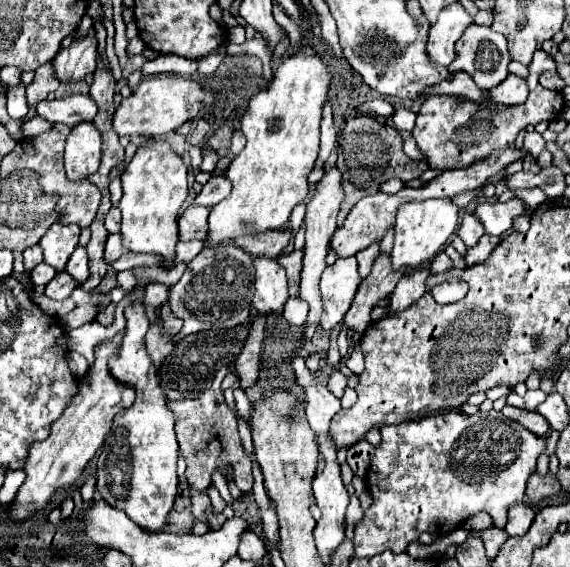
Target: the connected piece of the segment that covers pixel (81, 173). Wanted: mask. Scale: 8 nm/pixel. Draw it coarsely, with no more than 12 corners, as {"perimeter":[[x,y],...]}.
{"perimeter":[[92,123],[66,139],[68,179],[88,179],[102,159],[102,137]]}

